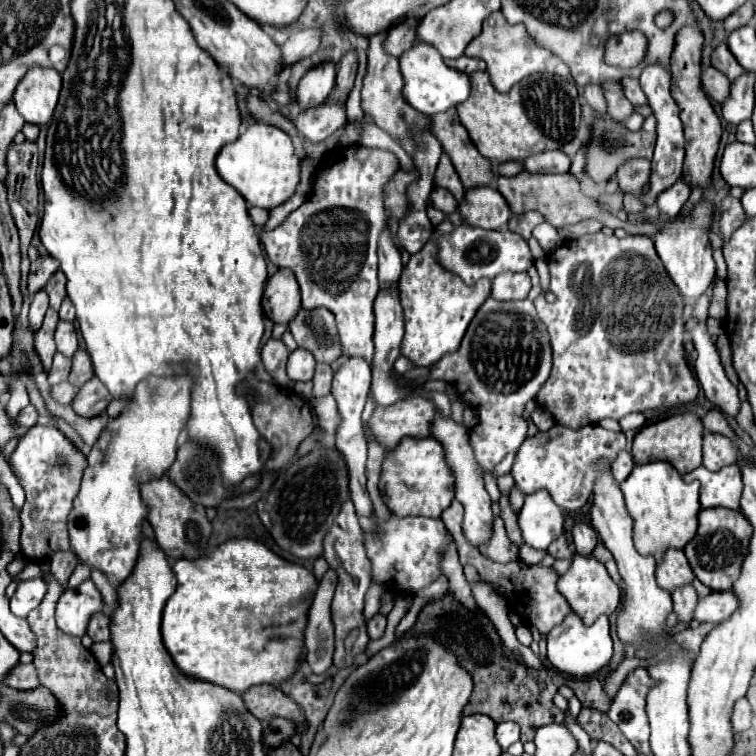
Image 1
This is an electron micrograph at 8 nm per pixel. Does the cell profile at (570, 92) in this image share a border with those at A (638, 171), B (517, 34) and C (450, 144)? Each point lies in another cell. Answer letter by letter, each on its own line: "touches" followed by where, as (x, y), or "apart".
A: apart
B: touches (513, 84)
C: touches (471, 140)

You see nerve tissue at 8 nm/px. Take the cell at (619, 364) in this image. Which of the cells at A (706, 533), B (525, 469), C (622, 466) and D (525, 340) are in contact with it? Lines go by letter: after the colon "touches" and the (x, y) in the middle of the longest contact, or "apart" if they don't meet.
A: apart
B: touches (578, 428)
C: apart
D: touches (550, 344)

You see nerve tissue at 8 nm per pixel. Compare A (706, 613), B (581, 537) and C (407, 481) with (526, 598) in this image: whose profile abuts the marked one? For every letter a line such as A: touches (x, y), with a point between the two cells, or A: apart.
A: apart
B: apart
C: touches (446, 508)

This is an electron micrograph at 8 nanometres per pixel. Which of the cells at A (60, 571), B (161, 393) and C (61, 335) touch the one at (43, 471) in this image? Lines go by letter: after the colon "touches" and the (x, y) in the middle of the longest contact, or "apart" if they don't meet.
A: touches (57, 550)
B: touches (74, 499)
C: apart

